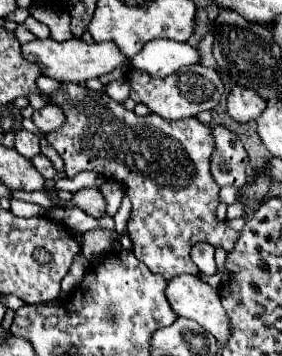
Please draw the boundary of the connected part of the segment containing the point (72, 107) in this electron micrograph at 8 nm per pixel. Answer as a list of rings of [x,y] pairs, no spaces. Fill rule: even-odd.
[[[62,84],[56,94],[48,96],[48,102],[50,100],[66,114],[64,126],[46,134],[46,140],[54,146],[66,164],[66,176],[74,178],[78,172],[92,170],[108,180],[122,184],[126,196],[132,200],[132,218],[128,222],[132,252],[150,268],[150,272],[164,276],[166,282],[180,274],[198,274],[196,264],[190,260],[190,250],[194,244],[208,242],[226,250],[234,246],[234,240],[238,240],[240,232],[232,230],[228,220],[216,218],[220,184],[216,184],[214,176],[210,174],[210,156],[214,152],[210,124],[204,124],[198,118],[172,122],[162,120],[158,114],[138,116],[136,112],[126,110],[120,102],[110,100],[104,90],[94,92],[80,84]]]

